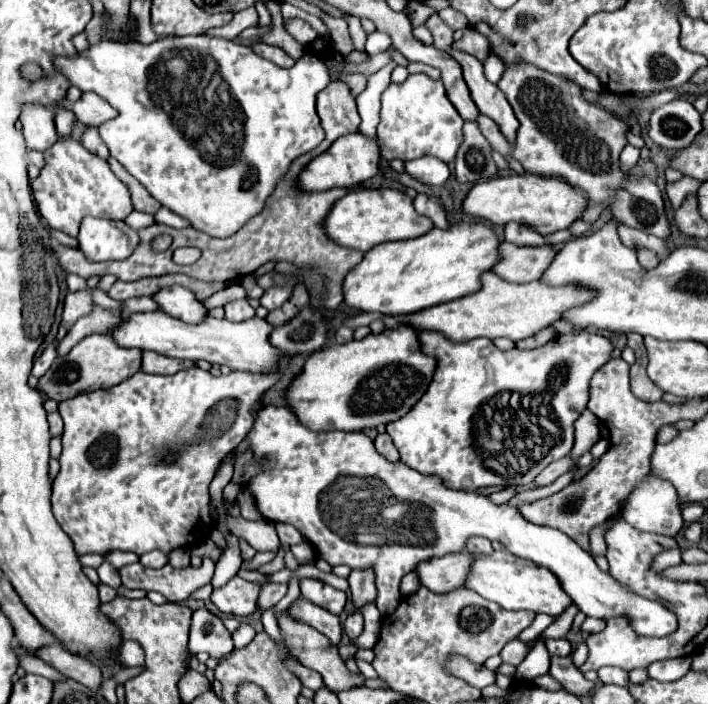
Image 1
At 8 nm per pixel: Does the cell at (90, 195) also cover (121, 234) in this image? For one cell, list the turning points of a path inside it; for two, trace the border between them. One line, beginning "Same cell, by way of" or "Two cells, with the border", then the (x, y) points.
Two cells, with the border (77, 238), (82, 221), (87, 216), (111, 220), (125, 220)

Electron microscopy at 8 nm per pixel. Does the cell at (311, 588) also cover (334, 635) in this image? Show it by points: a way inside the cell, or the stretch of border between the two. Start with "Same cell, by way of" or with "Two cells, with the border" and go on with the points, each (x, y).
Two cells, with the border (301, 596), (320, 607), (326, 608), (331, 614), (339, 615)

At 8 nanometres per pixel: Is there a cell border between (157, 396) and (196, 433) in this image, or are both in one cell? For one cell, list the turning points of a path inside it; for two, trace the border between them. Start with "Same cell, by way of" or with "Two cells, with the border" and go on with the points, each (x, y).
Same cell, by way of (185, 406), (194, 419)

